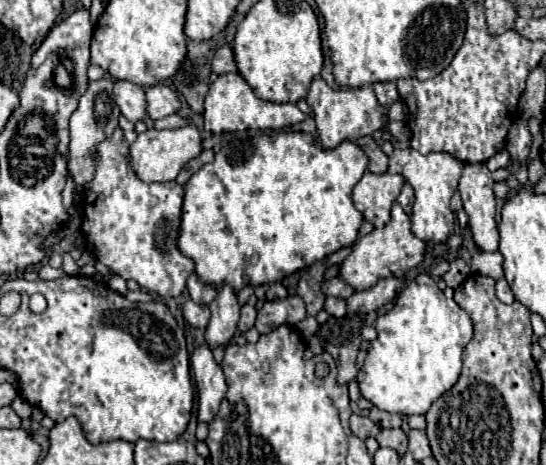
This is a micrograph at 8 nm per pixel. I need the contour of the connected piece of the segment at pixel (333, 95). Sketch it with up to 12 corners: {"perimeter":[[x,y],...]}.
{"perimeter":[[310,84],[324,150],[368,136],[388,120],[372,86]]}

